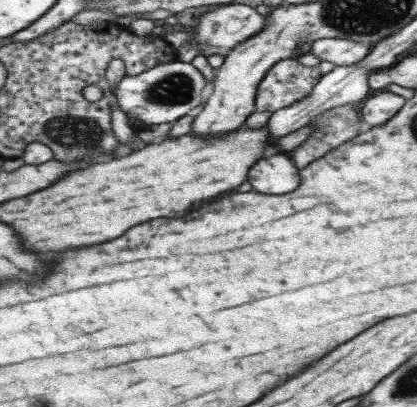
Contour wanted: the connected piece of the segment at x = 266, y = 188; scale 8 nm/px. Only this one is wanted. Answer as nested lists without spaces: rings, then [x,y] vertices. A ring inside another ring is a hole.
[[[273,155],[269,159],[259,159],[253,165],[247,175],[247,181],[259,193],[283,195],[297,189],[299,171],[285,155]]]

